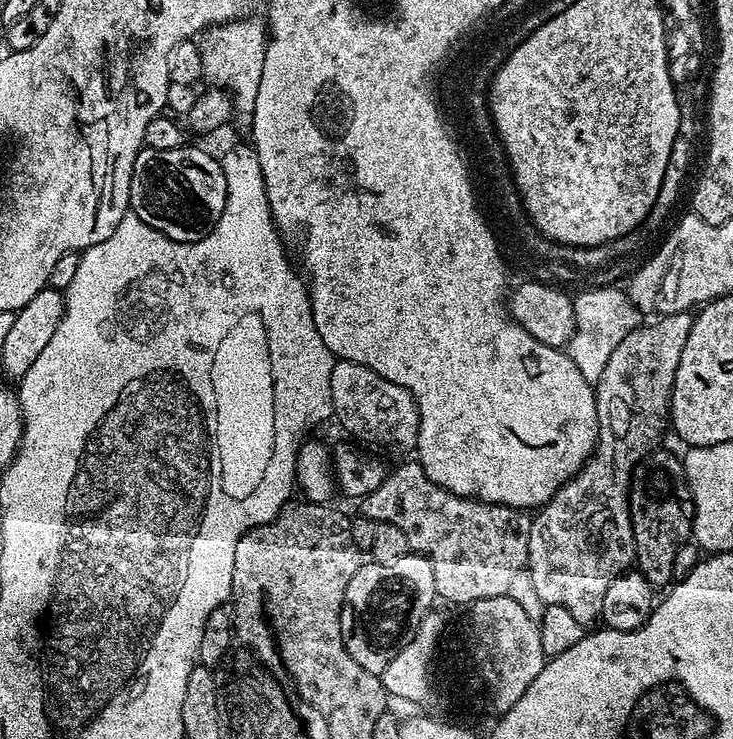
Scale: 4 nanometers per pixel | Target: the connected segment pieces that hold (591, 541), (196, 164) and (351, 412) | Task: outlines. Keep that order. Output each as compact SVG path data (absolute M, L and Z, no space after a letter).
M691 311L687 312L669 312L661 315L653 324L641 323L626 334L626 338L622 338L622 342L618 342L618 346L614 346L614 352L610 354L610 360L606 362L606 370L602 370L599 380L595 381L594 391L596 394L596 448L592 451L592 455L588 457L586 463L580 467L579 472L564 483L548 499L547 504L543 505L531 517L528 526L528 567L526 575L528 581L534 586L534 590L538 592L538 598L542 598L544 605L553 604L554 606L564 606L566 610L574 616L574 618L585 626L592 626L595 620L601 619L600 611L602 610L602 598L606 598L606 590L610 590L610 582L614 582L614 578L618 578L624 572L629 571L633 567L636 559L635 540L632 533L631 514L629 512L629 489L637 471L636 463L640 459L651 457L657 451L656 443L660 440L660 431L666 428L666 417L670 412L670 401L672 398L672 387L674 386L674 374L678 370L678 358L682 358L682 346L686 344L686 338L690 334L690 326L692 325L694 316Z
M181 146L174 149L152 149L143 147L134 162L130 178L130 198L128 207L131 215L142 218L146 226L158 230L166 238L183 244L193 244L212 229L222 218L226 206L226 174L220 160L200 148Z
M337 359L330 374L330 398L334 420L353 436L353 441L361 440L356 442L369 444L364 446L381 453L411 453L415 449L420 415L414 398L402 386L374 374L374 370L358 362Z

